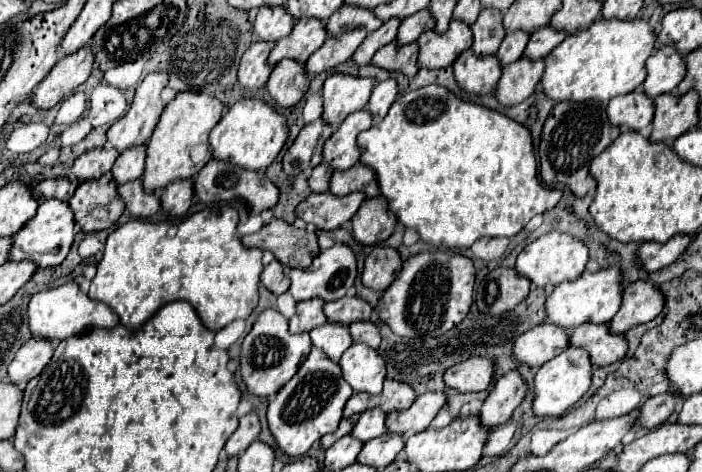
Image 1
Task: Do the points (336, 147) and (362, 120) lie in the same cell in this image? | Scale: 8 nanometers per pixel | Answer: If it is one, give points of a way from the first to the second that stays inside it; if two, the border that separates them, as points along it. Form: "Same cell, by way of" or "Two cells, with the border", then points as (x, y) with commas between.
Same cell, by way of (344, 131)

